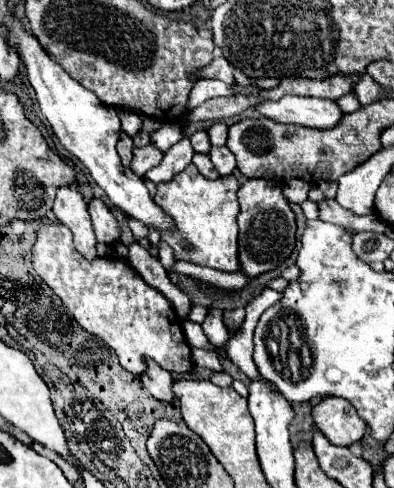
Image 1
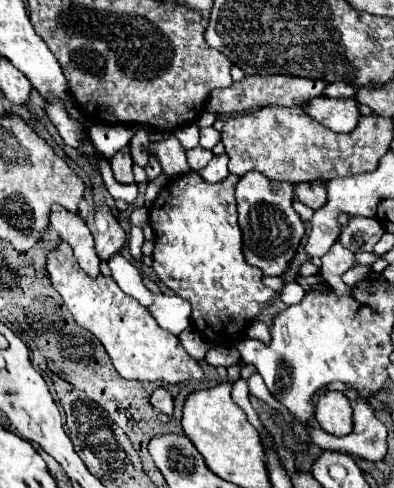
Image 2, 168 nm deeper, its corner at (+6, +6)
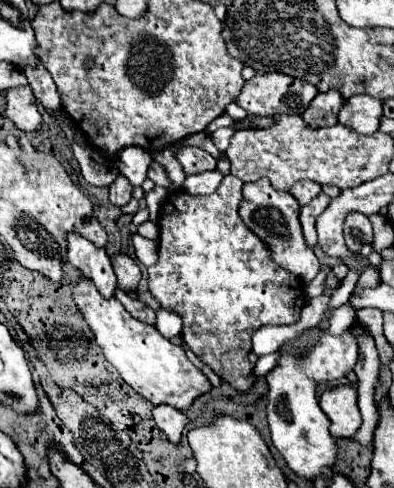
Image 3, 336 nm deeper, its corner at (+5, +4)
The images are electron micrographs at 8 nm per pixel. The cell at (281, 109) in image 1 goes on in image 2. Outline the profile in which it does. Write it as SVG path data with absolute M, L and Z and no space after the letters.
M318 96L304 104L306 114L310 114L314 120L318 120L322 126L334 130L334 132L350 132L356 128L360 110L358 100L352 98L324 98Z

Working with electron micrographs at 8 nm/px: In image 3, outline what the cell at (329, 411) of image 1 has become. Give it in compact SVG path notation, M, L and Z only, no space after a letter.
M339 384L327 388L319 404L327 418L331 420L331 436L335 438L353 438L361 424L361 414L357 408L357 388L351 384Z

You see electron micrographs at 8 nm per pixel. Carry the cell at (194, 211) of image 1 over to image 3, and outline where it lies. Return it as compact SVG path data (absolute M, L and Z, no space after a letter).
M227 174L221 186L209 196L191 196L185 190L173 190L165 196L159 214L159 258L147 268L149 290L159 300L163 308L181 312L183 316L183 340L193 350L193 354L207 364L215 374L225 378L239 392L247 392L253 384L253 362L249 362L251 352L251 332L265 324L293 324L299 320L301 308L305 306L305 288L297 276L283 272L271 262L267 246L253 236L253 232L243 224L237 214L241 202L243 182Z

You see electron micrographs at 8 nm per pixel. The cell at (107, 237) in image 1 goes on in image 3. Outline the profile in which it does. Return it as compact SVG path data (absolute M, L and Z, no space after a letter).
M115 254L111 256L111 266L115 270L115 276L117 276L117 284L121 290L127 290L127 288L137 288L139 280L141 280L141 270L139 266L135 264L135 260L127 254Z

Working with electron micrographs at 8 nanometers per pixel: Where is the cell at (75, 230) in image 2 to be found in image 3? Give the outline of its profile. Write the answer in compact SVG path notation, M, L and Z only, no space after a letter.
M71 232L67 234L67 260L81 274L93 280L93 284L105 298L111 298L115 294L117 280L105 248L97 248L87 238Z

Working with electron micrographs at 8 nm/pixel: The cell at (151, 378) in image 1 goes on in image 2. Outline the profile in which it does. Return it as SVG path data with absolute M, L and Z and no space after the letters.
M158 388L158 390L152 394L150 402L152 402L152 406L154 406L156 410L160 410L162 414L166 414L166 416L172 416L172 414L174 414L174 402L172 402L172 396L170 396L168 390Z

